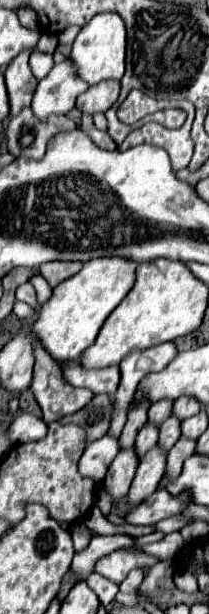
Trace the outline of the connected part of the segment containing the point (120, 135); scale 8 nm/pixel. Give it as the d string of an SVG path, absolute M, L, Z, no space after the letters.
M114 104L114 106L106 112L106 118L108 118L108 134L114 138L114 142L116 142L116 144L122 144L122 142L124 142L124 138L130 134L130 132L128 132L128 130L130 130L130 126L120 124L120 120L116 118L116 110L118 110L118 106Z

